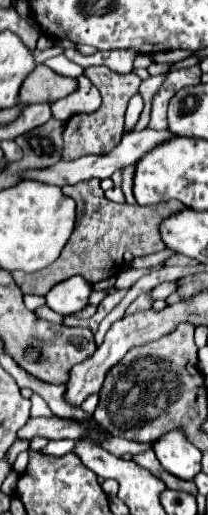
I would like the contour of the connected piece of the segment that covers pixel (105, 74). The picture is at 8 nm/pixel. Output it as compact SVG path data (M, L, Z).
M87 67L85 75L93 81L93 85L101 91L101 107L93 113L77 113L65 123L65 147L63 147L63 161L73 161L83 155L105 155L113 151L121 137L123 137L123 121L125 121L125 109L129 99L139 91L141 79L135 73L119 75L107 67Z

